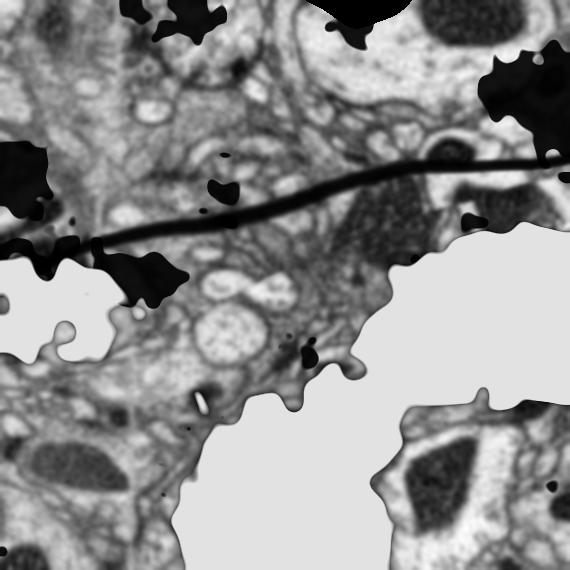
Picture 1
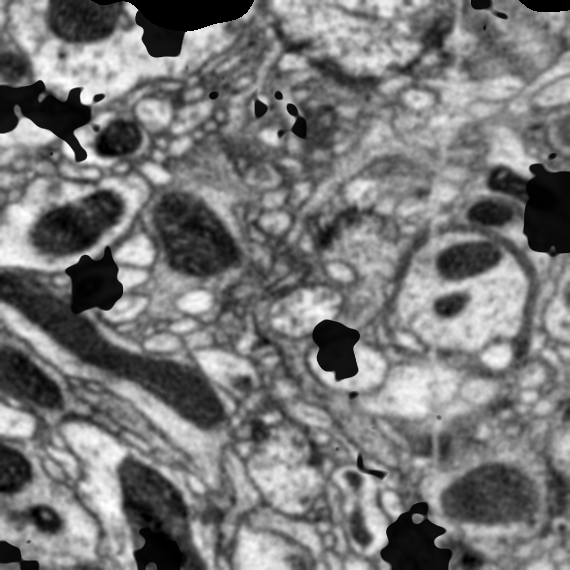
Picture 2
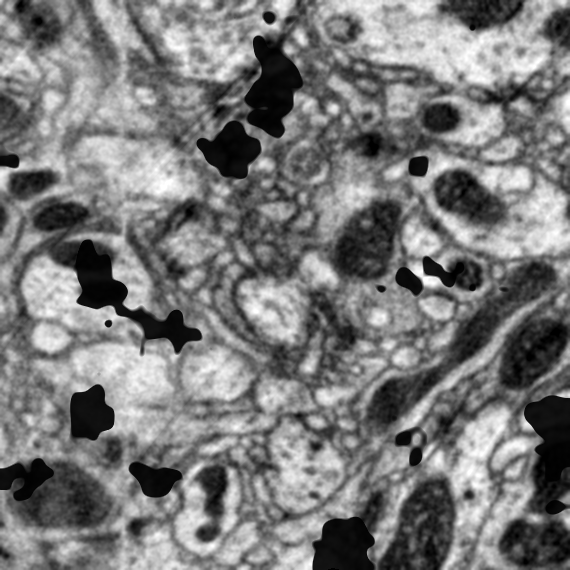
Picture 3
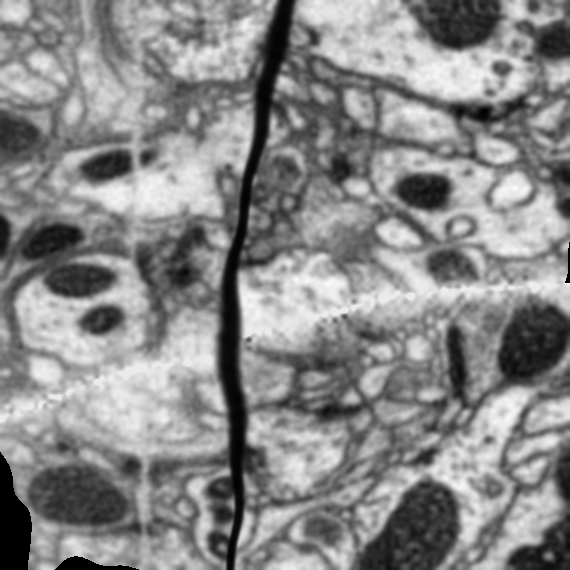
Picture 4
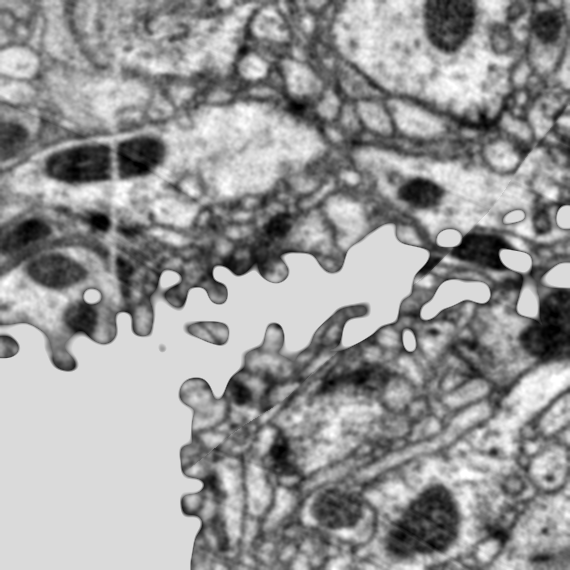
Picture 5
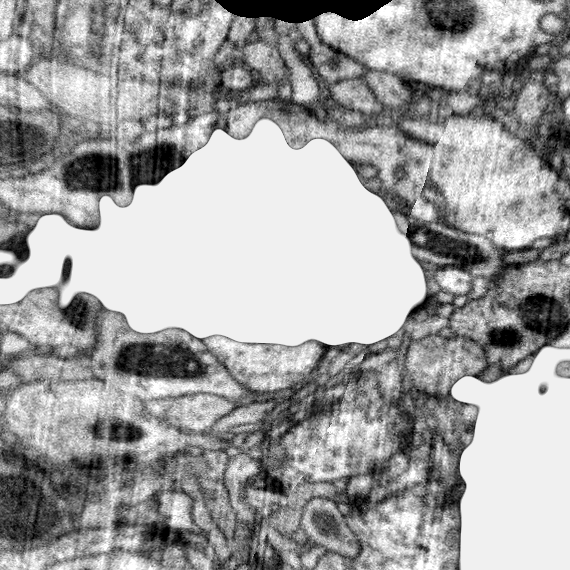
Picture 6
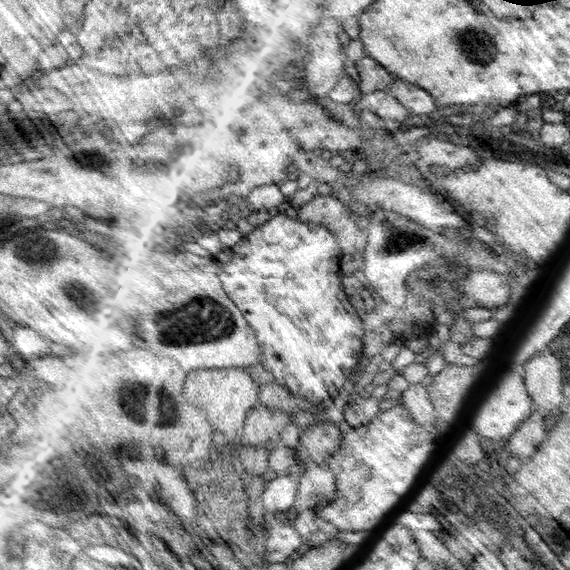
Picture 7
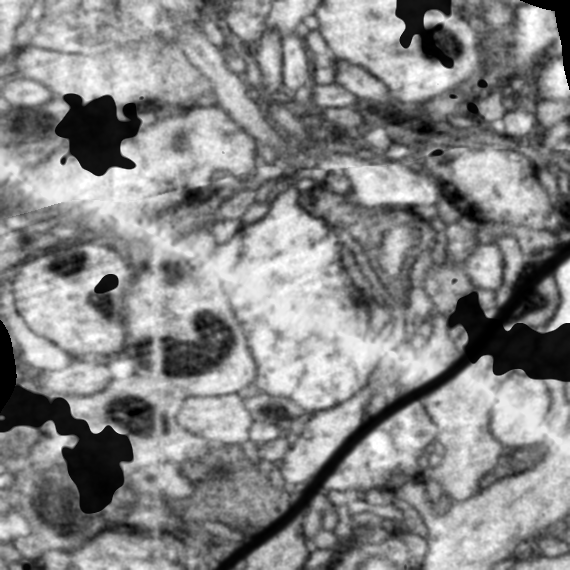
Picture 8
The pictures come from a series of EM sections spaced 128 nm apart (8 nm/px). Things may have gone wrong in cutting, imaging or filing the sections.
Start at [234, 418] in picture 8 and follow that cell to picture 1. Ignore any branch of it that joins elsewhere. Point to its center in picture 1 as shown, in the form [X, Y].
[231, 334]

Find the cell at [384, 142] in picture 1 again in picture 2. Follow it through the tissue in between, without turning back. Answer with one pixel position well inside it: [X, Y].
[186, 118]

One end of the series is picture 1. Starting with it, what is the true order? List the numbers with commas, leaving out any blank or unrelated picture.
1, 2, 3, 4, 5, 6, 7, 8

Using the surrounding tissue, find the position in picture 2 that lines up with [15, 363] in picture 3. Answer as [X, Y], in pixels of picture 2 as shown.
[537, 379]

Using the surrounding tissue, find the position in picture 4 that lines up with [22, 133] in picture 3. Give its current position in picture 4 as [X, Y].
[32, 153]

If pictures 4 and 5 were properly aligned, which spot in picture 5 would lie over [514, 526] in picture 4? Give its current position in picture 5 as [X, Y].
[528, 524]

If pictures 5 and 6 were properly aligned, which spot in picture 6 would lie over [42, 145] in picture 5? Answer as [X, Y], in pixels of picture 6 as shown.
[56, 151]

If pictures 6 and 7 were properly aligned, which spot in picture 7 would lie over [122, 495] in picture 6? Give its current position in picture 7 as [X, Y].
[155, 503]

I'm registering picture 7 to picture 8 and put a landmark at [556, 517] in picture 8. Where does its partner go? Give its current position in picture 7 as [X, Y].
[555, 521]

